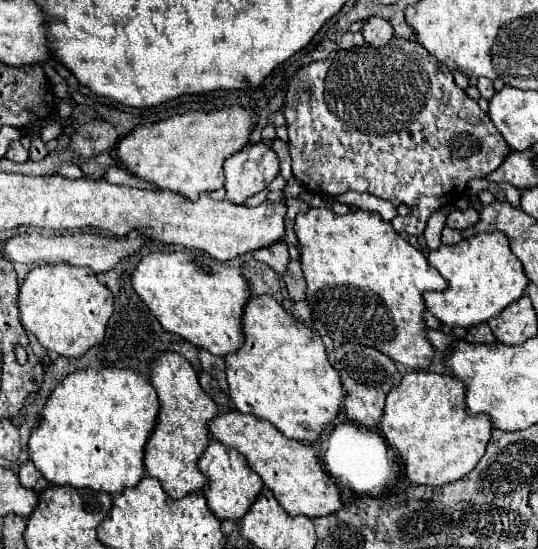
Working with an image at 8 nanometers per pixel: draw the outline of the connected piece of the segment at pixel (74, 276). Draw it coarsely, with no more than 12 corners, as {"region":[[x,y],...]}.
{"region":[[38,266],[22,326],[80,358],[104,340],[112,292],[92,268]]}

